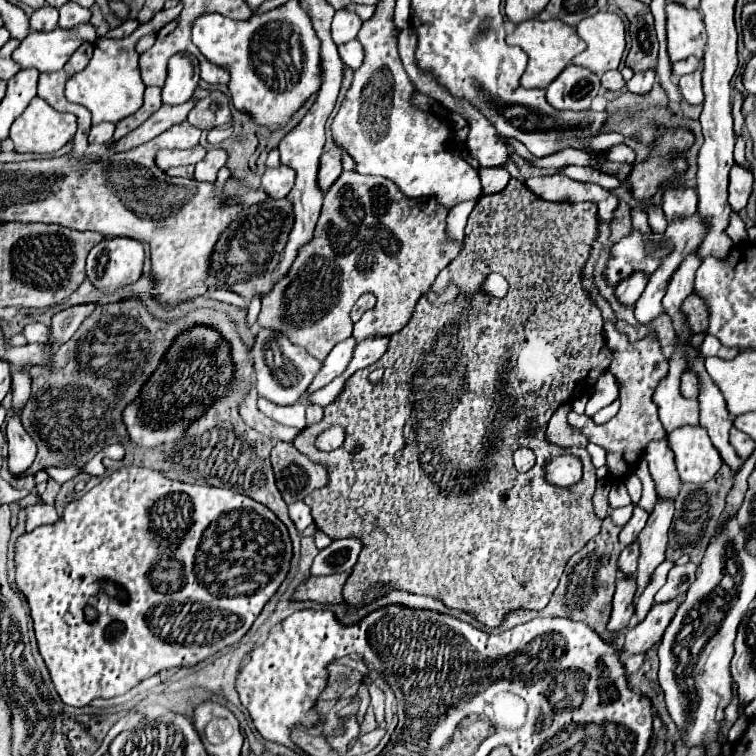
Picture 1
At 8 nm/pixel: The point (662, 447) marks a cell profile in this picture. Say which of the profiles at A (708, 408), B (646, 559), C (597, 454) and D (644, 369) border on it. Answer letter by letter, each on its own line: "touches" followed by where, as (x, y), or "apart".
A: apart
B: touches (665, 497)
C: apart
D: touches (652, 441)

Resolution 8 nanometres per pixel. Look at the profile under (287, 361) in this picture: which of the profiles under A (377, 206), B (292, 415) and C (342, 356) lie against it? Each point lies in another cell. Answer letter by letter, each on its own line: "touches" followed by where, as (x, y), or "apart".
A: touches (291, 342)
B: touches (276, 403)
C: touches (314, 377)

